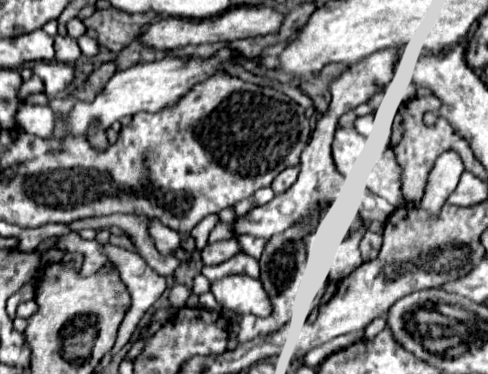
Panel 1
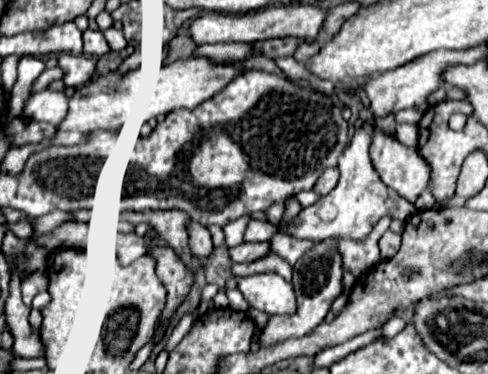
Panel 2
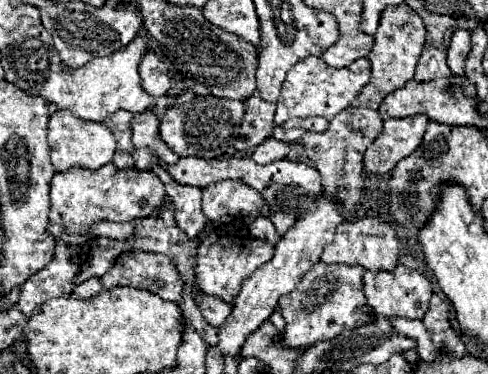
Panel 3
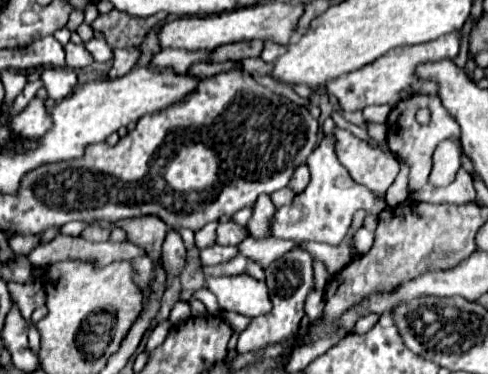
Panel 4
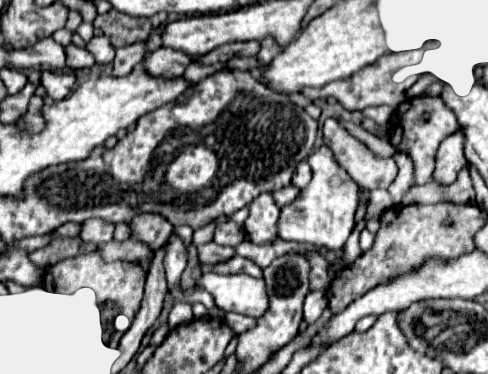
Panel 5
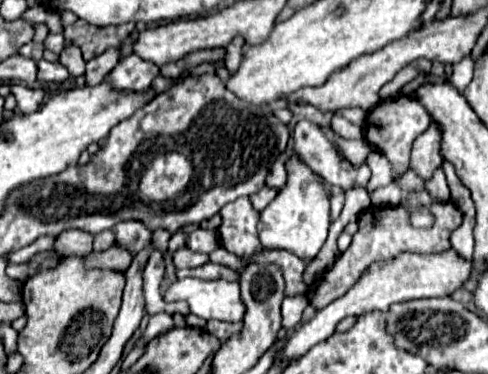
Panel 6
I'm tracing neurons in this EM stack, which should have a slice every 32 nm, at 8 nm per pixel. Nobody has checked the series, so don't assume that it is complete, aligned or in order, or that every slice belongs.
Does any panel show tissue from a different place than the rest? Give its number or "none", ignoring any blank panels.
3

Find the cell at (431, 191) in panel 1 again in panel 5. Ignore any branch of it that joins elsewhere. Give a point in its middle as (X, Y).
(450, 157)

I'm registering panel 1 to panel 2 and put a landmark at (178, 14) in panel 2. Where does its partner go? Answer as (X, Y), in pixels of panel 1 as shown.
(137, 18)

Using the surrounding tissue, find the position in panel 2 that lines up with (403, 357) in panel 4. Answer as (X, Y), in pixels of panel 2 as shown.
(429, 362)

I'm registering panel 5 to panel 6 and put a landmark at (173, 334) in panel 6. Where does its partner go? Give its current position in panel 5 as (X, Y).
(193, 326)

